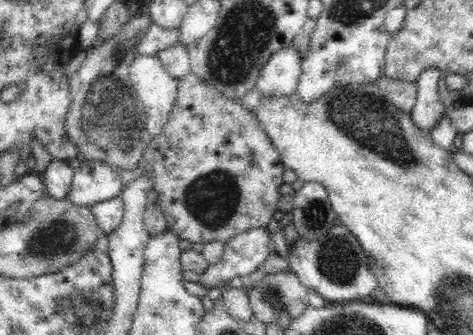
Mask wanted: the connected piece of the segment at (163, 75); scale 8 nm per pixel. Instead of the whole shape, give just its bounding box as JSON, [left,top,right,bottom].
[129,55,178,137]

